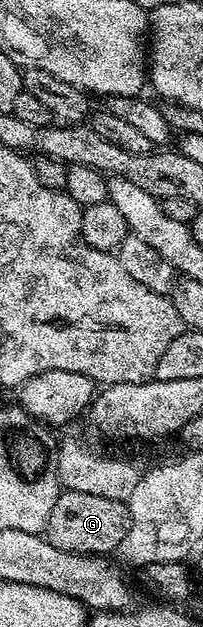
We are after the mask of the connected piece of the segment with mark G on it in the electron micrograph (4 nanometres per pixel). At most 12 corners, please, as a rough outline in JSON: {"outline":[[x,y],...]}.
{"outline":[[64,491],[43,536],[58,551],[112,555],[123,501]]}

